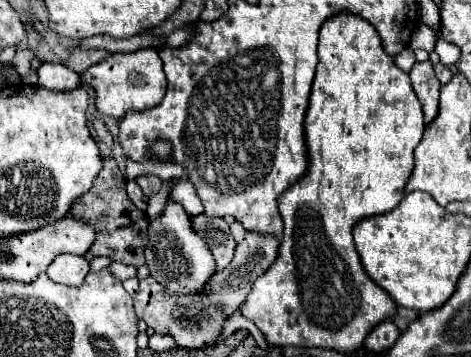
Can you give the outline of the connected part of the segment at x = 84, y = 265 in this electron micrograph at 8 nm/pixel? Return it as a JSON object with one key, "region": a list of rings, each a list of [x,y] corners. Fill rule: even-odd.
{"region":[[[60,254],[54,258],[54,262],[48,266],[46,272],[58,284],[82,286],[88,270],[90,270],[90,262],[84,256]]]}

